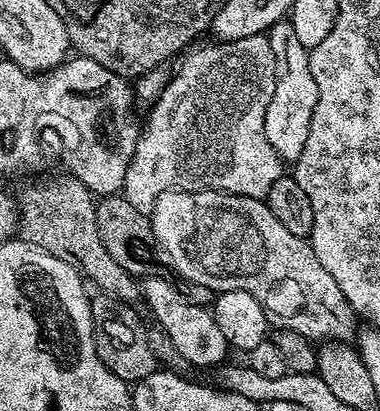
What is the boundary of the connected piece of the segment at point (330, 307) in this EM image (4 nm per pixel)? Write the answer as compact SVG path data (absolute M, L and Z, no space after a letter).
M170 189L156 199L154 210L148 216L157 248L170 256L175 271L190 281L191 286L202 285L218 293L248 291L248 295L265 307L267 318L274 320L275 317L281 328L296 331L296 335L304 335L311 343L355 340L356 314L344 291L340 291L336 279L324 271L309 240L292 235L284 223L276 219L265 200L222 193L219 189Z

